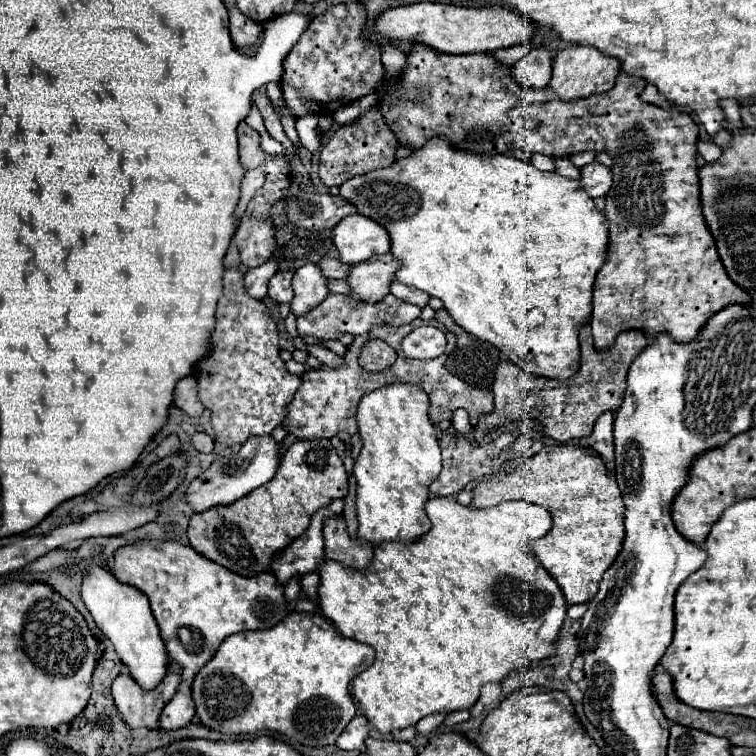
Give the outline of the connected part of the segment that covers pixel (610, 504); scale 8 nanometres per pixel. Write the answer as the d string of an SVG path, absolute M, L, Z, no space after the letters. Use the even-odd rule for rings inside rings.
M571 443L543 447L513 473L499 473L493 479L479 481L473 487L473 501L469 507L485 509L511 499L537 503L551 511L553 529L531 543L531 553L535 553L539 563L557 581L569 605L593 599L597 583L617 557L625 535L623 503L617 481L607 471L597 451Z

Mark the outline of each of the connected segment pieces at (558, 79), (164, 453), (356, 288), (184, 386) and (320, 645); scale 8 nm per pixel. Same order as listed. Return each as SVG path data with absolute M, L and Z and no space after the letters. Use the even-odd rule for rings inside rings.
M571 45L557 53L553 59L553 77L549 89L553 89L563 101L573 101L581 97L589 97L595 93L605 93L615 85L615 79L621 71L621 63L615 57L607 57L595 47Z
M169 435L157 449L155 449L157 457L163 459L163 457L169 457L169 455L177 455L179 453L179 439L175 435Z
M387 253L381 257L373 257L371 261L363 261L353 265L347 283L353 287L353 299L377 303L389 293L389 285L395 281L395 273L401 263Z
M185 377L185 379L181 379L177 383L175 405L179 409L183 409L185 413L189 413L191 417L201 417L205 407L203 407L203 403L197 397L197 379L195 377Z
M289 613L269 631L245 631L227 637L215 657L195 675L193 701L197 715L207 729L225 735L253 735L257 731L277 731L295 743L307 747L333 745L347 723L355 717L355 705L349 697L353 677L373 665L375 651L369 645L343 637L335 625L321 613Z

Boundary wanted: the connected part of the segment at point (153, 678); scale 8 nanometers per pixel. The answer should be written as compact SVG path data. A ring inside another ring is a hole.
M91 567L89 575L83 579L81 595L95 625L113 643L115 653L129 669L129 675L143 691L153 691L167 675L169 657L145 595L141 595L135 587L117 583L117 579L113 579L113 573L103 567Z

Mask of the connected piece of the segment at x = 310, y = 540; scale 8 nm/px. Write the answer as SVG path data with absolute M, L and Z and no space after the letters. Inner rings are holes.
M321 509L311 517L311 525L305 531L305 535L301 535L299 539L295 539L289 549L281 551L273 563L271 563L271 571L277 575L277 579L285 585L291 577L297 575L305 575L315 571L317 561L321 559L321 547L323 547L323 521L325 519L333 519L339 513L333 513L331 509Z

